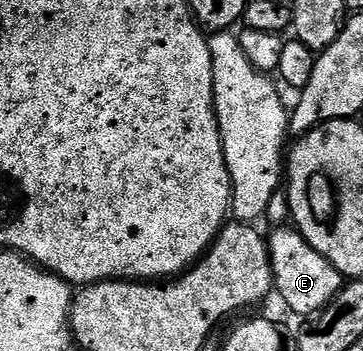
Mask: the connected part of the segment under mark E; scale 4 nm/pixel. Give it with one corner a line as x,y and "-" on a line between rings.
277,226
275,230
267,236
268,256
270,257
270,265
272,266
272,282
274,284
275,294
280,294
280,299
293,311
296,315
309,315
315,317
321,311
325,311
334,301
337,293
344,287
346,282
345,276
333,263
326,261
326,257
322,257
322,253
314,250
308,242
304,240
303,235
291,226

